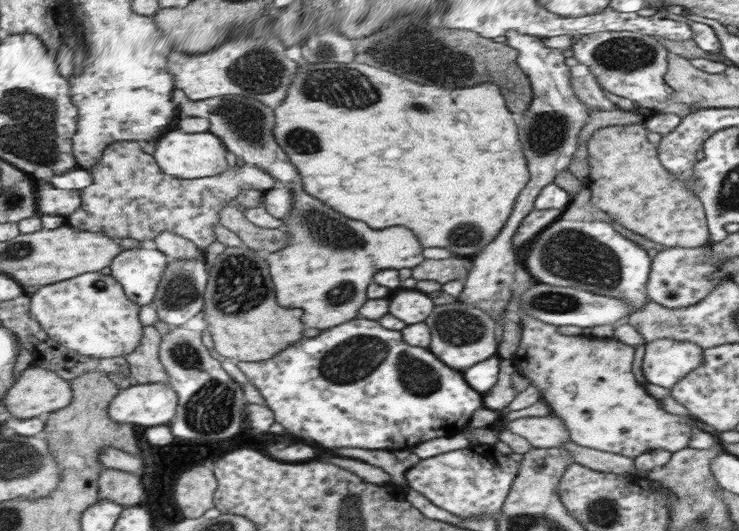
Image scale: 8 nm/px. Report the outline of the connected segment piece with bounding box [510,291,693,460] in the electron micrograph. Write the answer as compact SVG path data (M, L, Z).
M513 291L510 302L512 311L521 316L521 341L516 352L518 356L514 356L518 372L538 386L553 414L563 419L572 441L634 460L645 452L668 450L674 453L688 447L693 429L686 420L688 416L676 418L674 414L668 414L658 406L658 400L648 396L644 386L634 380L632 346L614 338L594 340L582 335L562 335L557 331L558 326L524 315L520 309L522 296L521 292Z

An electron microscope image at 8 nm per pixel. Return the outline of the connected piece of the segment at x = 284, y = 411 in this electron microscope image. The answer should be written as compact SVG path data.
M356 317L343 325L323 330L317 337L307 338L304 336L302 340L296 341L268 360L260 362L236 361L236 363L238 369L246 376L247 381L254 385L266 399L270 410L276 416L276 422L282 424L286 428L286 432L290 432L294 436L302 436L306 440L314 440L314 442L328 446L328 448L336 448L336 446L340 448L342 446L342 448L368 448L368 450L380 450L380 448L382 450L404 450L404 448L414 446L416 440L420 444L424 440L432 440L432 438L450 436L450 434L460 432L464 426L468 426L474 410L482 408L482 396L466 384L466 380L460 372L448 368L447 363L444 363L430 348L412 346L411 343L404 340L401 331L388 329L377 320Z

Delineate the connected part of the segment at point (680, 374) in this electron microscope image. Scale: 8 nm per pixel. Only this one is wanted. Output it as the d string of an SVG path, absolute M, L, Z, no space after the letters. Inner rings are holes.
M664 337L645 343L642 370L649 384L671 389L687 374L696 370L702 364L702 358L704 358L704 349L695 342Z

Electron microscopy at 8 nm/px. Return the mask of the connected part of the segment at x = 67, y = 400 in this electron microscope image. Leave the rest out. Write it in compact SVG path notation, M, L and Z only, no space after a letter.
M34 364L26 369L4 398L9 412L16 418L47 417L50 413L70 406L75 400L75 387L72 382L62 378L53 368L46 370L40 366Z

